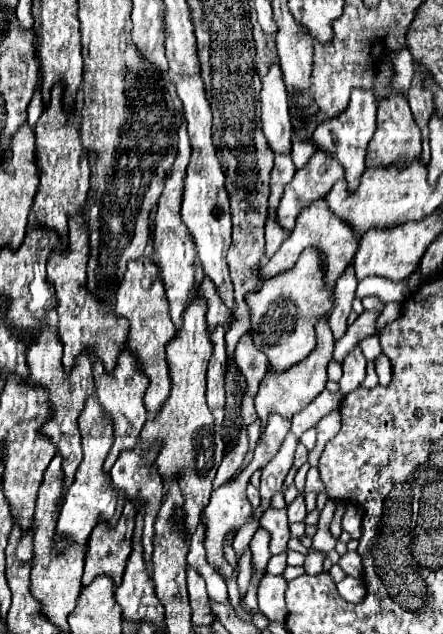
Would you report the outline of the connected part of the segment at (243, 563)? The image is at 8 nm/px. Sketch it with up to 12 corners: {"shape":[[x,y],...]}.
{"shape":[[248,547],[238,563],[237,584],[246,594],[252,577]]}

